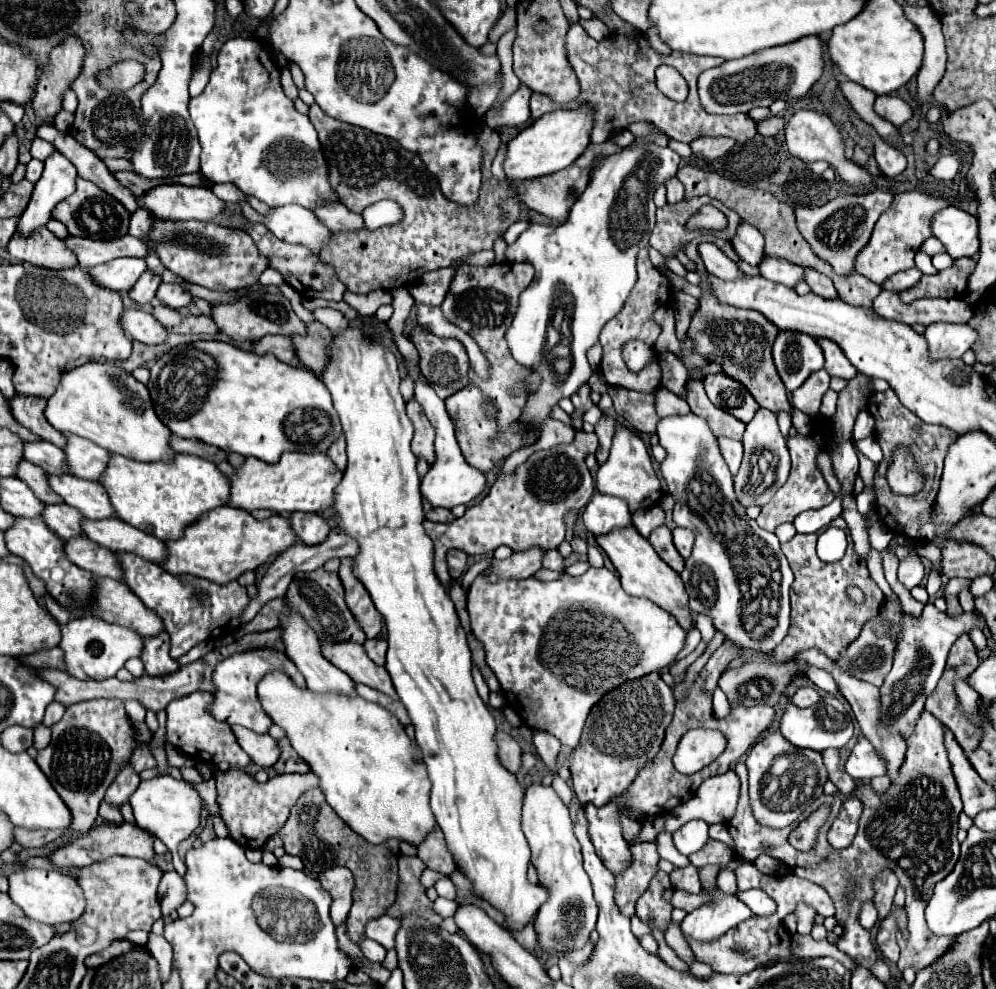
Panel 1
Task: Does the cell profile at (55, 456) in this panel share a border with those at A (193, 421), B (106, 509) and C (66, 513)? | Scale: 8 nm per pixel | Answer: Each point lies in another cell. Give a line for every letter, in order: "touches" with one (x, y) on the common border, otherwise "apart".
A: apart
B: touches (57, 474)
C: apart

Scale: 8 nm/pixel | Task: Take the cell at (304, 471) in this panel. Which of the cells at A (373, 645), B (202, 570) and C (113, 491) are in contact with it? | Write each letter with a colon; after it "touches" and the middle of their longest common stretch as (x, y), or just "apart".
A: apart
B: touches (238, 508)
C: touches (228, 490)

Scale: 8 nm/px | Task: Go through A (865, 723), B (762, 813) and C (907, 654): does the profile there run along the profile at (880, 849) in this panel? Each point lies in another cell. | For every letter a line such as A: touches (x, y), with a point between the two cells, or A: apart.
A: touches (903, 757)
B: touches (750, 805)
C: touches (915, 723)

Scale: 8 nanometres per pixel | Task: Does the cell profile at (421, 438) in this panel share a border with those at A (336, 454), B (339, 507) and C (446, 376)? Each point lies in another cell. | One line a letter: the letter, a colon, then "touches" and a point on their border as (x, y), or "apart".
A: apart
B: touches (413, 431)
C: apart

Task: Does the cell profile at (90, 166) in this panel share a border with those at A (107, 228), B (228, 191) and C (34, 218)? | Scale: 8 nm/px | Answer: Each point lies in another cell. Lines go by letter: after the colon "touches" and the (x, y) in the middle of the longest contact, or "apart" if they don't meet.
A: touches (105, 192)
B: apart
C: touches (69, 160)

